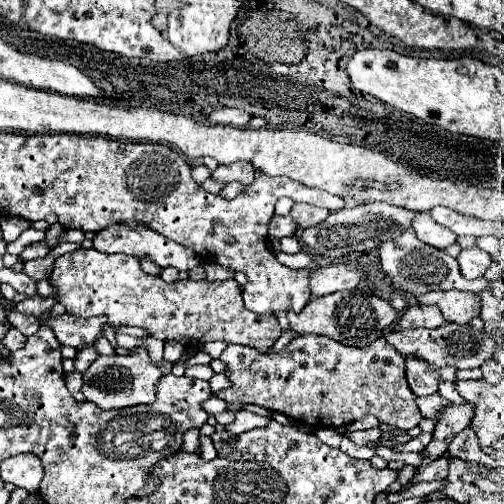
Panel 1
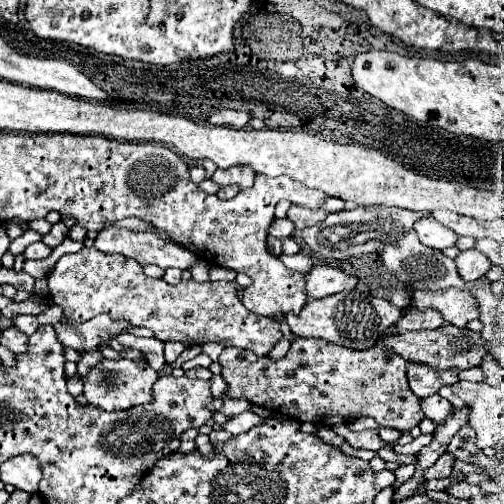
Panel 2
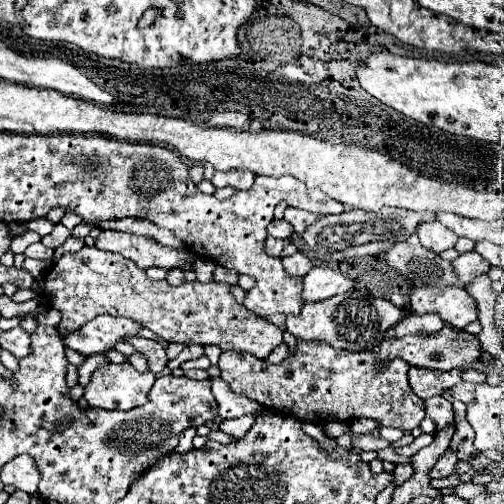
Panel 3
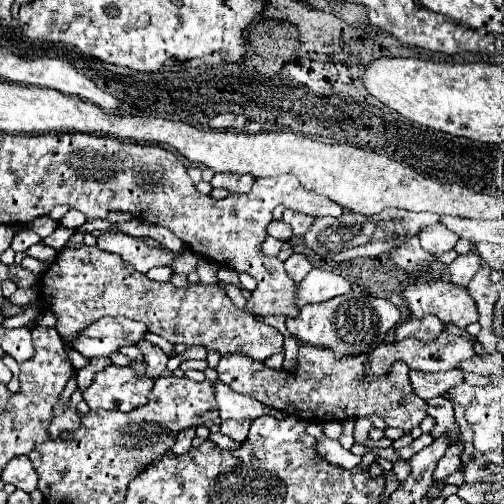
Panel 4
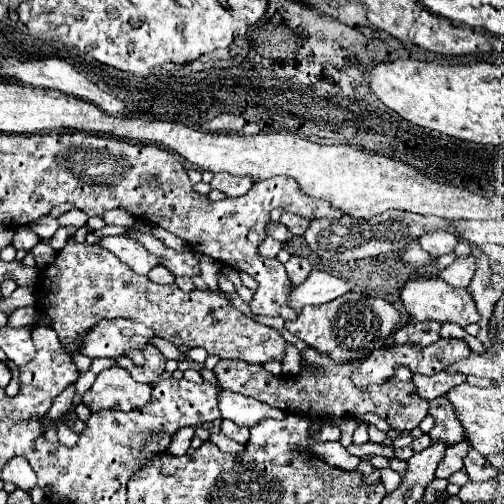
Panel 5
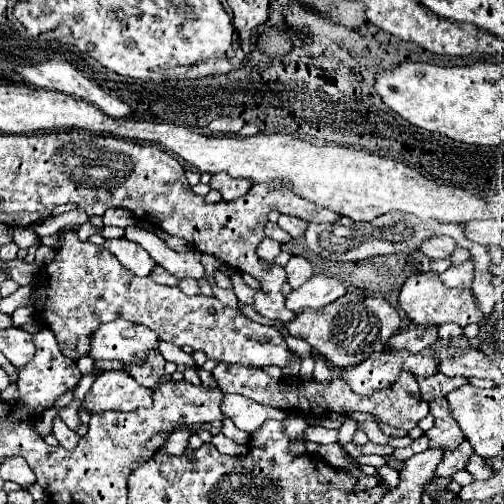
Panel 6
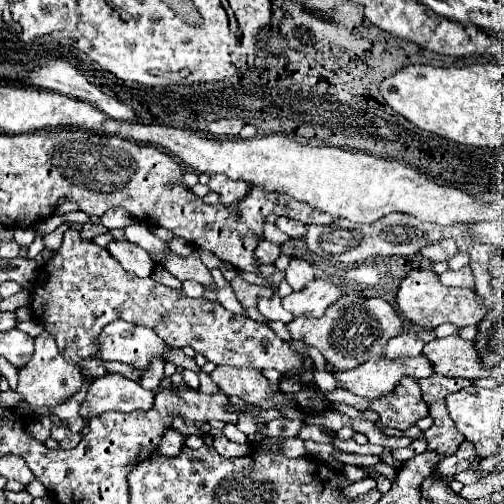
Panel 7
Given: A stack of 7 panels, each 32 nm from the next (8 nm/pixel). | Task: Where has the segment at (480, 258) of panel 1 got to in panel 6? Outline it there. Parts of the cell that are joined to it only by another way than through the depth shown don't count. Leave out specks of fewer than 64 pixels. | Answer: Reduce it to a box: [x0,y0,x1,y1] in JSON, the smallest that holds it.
[440,260,474,288]

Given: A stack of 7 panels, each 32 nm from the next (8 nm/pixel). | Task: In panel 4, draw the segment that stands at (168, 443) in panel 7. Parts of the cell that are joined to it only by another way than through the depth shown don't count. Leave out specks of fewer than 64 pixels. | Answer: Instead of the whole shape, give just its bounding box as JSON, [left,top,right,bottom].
[172,428,194,454]

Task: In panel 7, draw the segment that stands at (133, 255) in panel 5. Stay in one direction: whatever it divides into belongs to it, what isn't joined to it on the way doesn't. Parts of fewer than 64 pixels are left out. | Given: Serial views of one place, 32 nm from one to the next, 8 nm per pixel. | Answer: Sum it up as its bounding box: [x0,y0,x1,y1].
[108,242,154,276]

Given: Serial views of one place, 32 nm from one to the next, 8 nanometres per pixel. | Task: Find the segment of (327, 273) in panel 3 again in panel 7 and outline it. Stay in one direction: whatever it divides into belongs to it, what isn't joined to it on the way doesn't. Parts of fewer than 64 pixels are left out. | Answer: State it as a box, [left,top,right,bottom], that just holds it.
[282,280,342,318]

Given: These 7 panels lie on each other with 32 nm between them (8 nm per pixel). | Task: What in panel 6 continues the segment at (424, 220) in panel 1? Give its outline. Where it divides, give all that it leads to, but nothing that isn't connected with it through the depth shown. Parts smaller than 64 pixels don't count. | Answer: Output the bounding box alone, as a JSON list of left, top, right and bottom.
[420,236,456,260]

